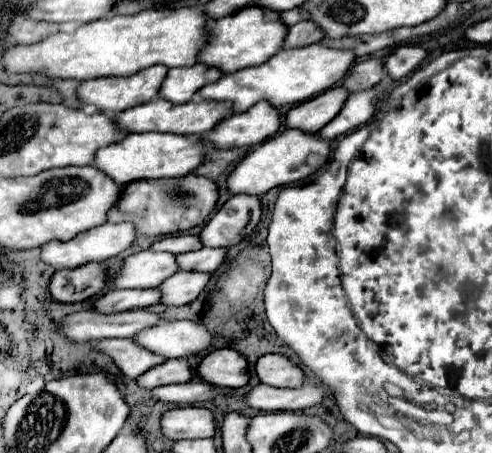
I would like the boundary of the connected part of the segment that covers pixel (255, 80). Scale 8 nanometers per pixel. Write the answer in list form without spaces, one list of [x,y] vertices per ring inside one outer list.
[[[319,43],[301,47],[301,49],[281,49],[277,51],[269,61],[247,67],[235,73],[223,75],[219,81],[205,85],[197,91],[195,99],[211,99],[211,101],[229,101],[233,107],[233,113],[243,113],[245,109],[251,109],[259,101],[267,101],[273,107],[281,105],[293,105],[303,103],[307,99],[313,99],[321,95],[323,91],[335,87],[345,73],[349,71],[353,63],[353,53],[349,51],[337,51],[321,47]]]

